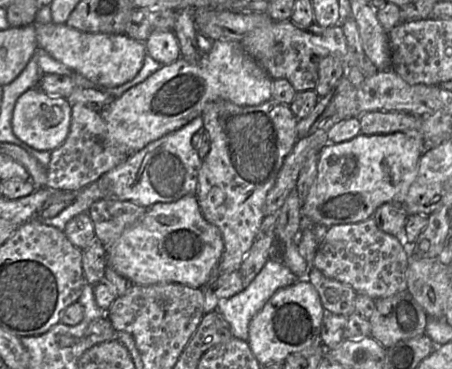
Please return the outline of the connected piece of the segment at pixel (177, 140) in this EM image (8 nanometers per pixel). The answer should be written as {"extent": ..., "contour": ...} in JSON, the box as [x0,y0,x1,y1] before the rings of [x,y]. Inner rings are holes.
{"extent":[42,116,202,231],"contour":[[[197,116],[180,129],[149,143],[129,156],[125,162],[102,175],[97,181],[78,191],[74,203],[57,216],[42,221],[64,231],[72,218],[88,213],[91,205],[99,200],[130,201],[149,208],[156,203],[171,203],[187,195],[196,195],[202,159],[193,148],[191,138],[202,129],[202,116]]]}

